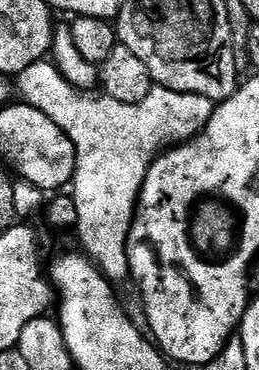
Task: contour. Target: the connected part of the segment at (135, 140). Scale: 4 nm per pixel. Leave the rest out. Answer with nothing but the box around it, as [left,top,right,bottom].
[18,59,214,283]

